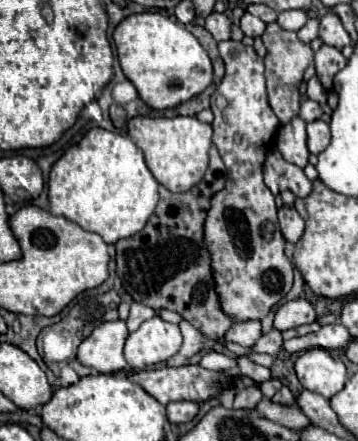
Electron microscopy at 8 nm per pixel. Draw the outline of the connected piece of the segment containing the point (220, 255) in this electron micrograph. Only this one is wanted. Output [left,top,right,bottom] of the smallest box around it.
[205,40,293,322]

